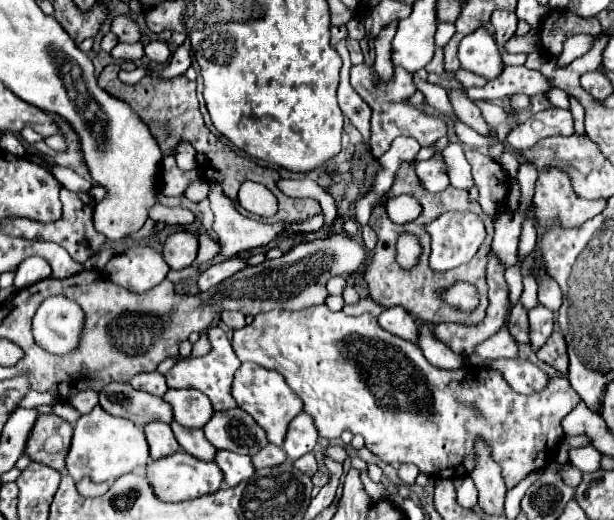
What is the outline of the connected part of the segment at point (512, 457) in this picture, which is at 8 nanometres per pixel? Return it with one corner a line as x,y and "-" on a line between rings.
314,305
314,307
308,307
308,309
300,309
300,311
284,311
284,309
274,309
274,311
268,311
268,313
260,313
254,317
254,321
242,329
236,329
234,331
234,337
232,337
232,347
238,355
240,361
252,361
252,363
258,363
266,369
276,369
280,375
284,375
284,379
288,381
288,387
302,399
304,403
304,411
314,419
314,425
320,433
320,437
326,437
326,439
332,439
332,437
340,437
340,433
348,427
354,435
362,435
365,439
366,448
375,454
379,459
385,463
414,463
420,473
426,473
426,475
438,475
438,477
458,477
458,475
470,475
472,469
476,467
476,451
474,451
474,443
478,439
482,439
488,447
490,447
490,455
492,459
500,465
502,469
502,477
506,481
506,487
512,489
516,487
524,477
528,477
530,473
542,469
548,459
554,457
554,451
556,447
560,445
560,441
564,439
564,431
562,431
562,419
578,405
580,397
576,397
576,391
568,385
568,381
564,377
550,377
546,387
538,393
532,393
532,395
520,395
516,393
506,381
504,377
496,371
496,369
484,369
484,367
476,367
476,365
466,365
462,369
454,369
454,371
446,371
446,369
438,369
434,365
430,365
420,347
414,345
412,341
406,341
402,337
396,337
388,331
384,331
376,317
374,315
360,315
360,317
348,317
344,315
342,311
334,313
330,311
326,305

